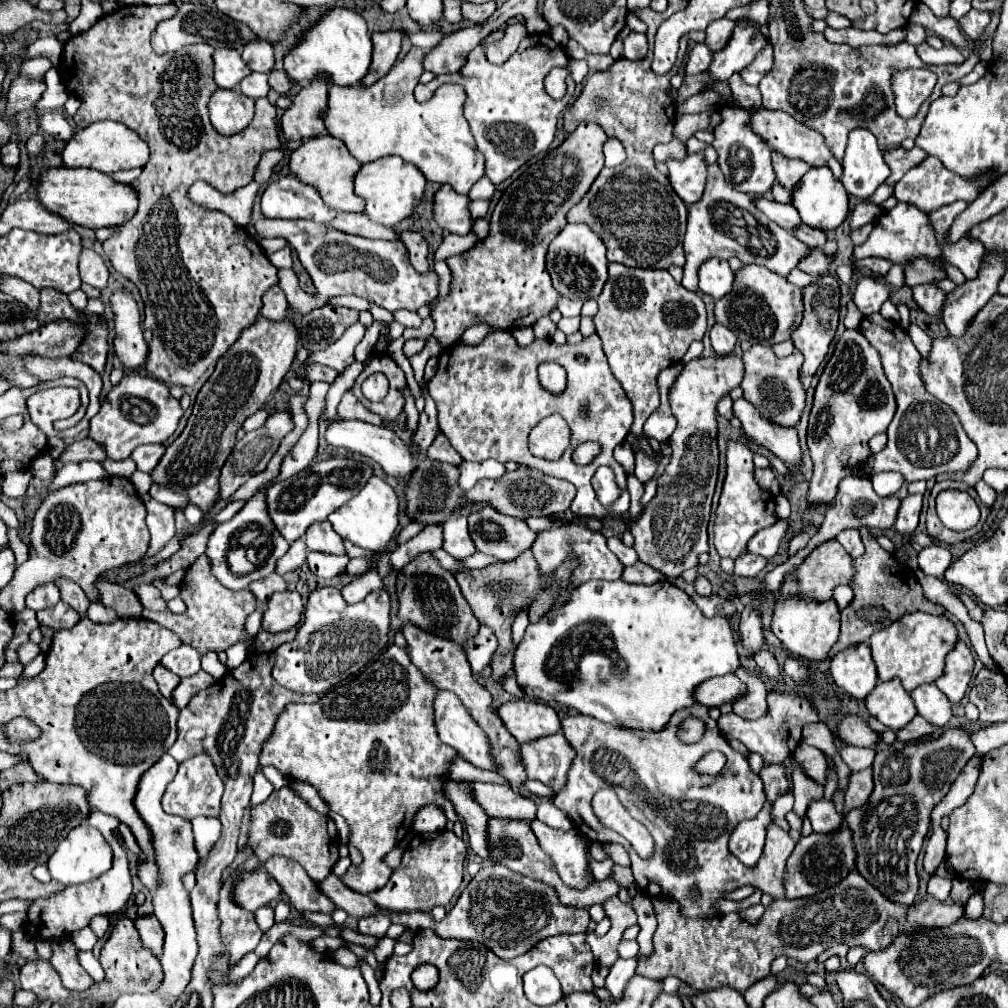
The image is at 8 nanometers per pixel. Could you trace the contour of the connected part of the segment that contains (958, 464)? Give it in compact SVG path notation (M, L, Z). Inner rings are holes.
M871 314L867 340L877 348L881 356L885 376L891 382L897 398L897 412L891 426L887 428L887 446L879 454L873 454L867 464L863 464L863 474L871 478L877 472L893 470L901 472L907 482L917 482L935 478L939 472L945 470L945 466L947 472L967 470L971 460L975 460L977 456L977 448L965 436L957 414L947 408L947 404L943 404L941 400L935 400L935 396L927 394L923 378L919 374L921 354L917 352L909 334L895 322L883 318L881 314Z

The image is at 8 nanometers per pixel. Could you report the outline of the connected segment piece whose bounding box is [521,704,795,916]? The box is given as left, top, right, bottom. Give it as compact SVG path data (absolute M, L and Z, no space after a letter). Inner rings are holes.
M703 704L677 712L663 732L629 730L577 714L567 716L561 722L563 732L545 736L543 740L533 740L531 744L521 744L521 756L529 778L549 786L553 794L561 792L567 784L563 792L553 798L553 804L559 810L569 816L591 814L592 805L600 822L627 838L641 858L651 858L655 846L655 856L651 860L641 860L631 846L625 846L631 856L635 882L639 886L639 876L645 876L649 884L657 884L661 896L675 898L685 916L711 916L711 904L717 900L717 894L745 884L757 886L773 898L783 898L783 868L795 848L791 836L771 822L765 841L774 841L774 836L777 836L777 846L771 842L769 848L767 842L763 858L759 858L753 868L739 864L739 860L727 852L727 840L735 830L735 824L755 818L765 802L765 794L763 784L759 782L759 776L751 772L747 758L727 744L727 740L719 734L717 722L711 720L707 712L709 708ZM687 714L705 722L705 736L695 744L685 744L677 738L679 724L687 718ZM711 750L723 752L727 762L715 776L699 774L695 764ZM607 786L613 788L601 790ZM695 886L697 896L693 894Z

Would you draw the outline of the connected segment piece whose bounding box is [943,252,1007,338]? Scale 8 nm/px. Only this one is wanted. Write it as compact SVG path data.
M987 252L979 276L948 293L947 303L943 305L943 322L951 336L959 338L967 332L977 312L997 294L997 284L1005 270L1003 256L991 256L991 252Z

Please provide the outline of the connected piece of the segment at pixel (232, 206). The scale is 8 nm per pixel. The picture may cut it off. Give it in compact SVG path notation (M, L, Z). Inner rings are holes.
M195 182L189 192L187 198L197 204L197 194L201 194L201 206L207 210L217 210L227 214L235 224L239 224L241 228L245 228L251 222L251 214L253 214L253 202L257 196L257 182L251 182L243 188L239 188L235 194L219 194L219 190L215 190L209 184L203 182Z

